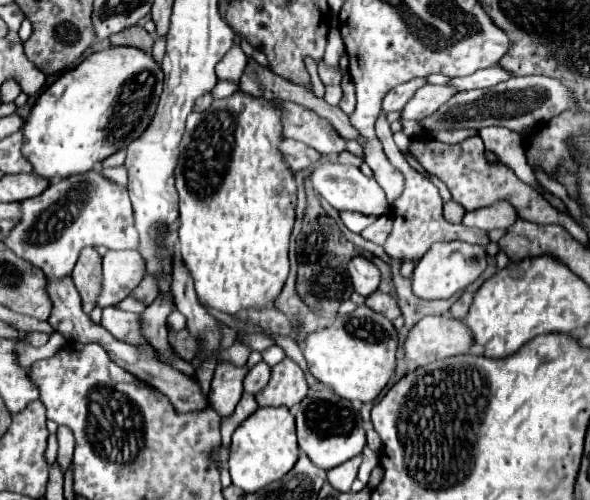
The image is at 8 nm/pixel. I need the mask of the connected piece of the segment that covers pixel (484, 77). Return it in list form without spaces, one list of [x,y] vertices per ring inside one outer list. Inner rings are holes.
[[[493,66],[487,70],[479,70],[471,76],[453,78],[453,80],[449,80],[449,86],[453,86],[457,92],[463,92],[463,90],[471,90],[471,88],[491,88],[503,80],[509,80],[509,78],[511,78],[511,74],[507,74],[499,66]]]

